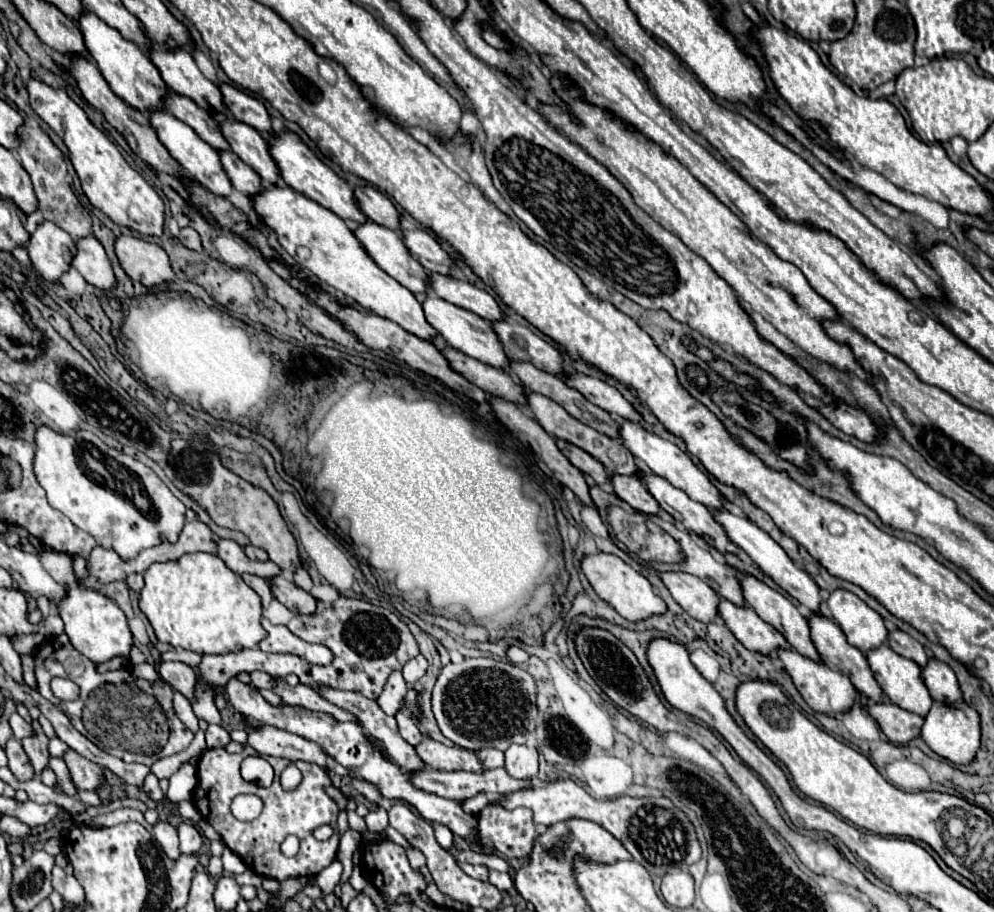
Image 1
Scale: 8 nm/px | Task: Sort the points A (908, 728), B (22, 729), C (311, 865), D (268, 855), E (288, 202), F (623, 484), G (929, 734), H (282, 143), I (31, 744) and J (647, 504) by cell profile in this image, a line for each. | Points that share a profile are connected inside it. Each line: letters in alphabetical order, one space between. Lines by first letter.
A
B
C D
E
F J
G
H
I

